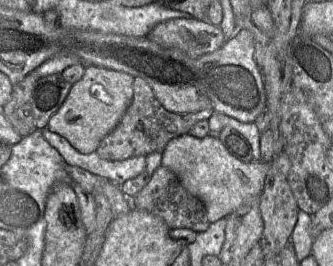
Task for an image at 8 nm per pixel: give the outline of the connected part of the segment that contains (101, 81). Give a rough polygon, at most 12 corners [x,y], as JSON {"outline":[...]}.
{"outline":[[85,66],[46,128],[91,154],[133,100],[134,77]]}

